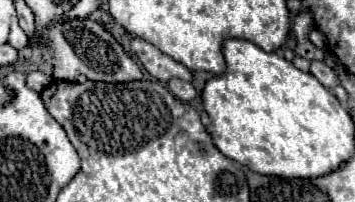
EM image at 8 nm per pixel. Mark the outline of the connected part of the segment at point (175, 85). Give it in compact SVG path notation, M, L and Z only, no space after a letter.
M171 79L171 81L167 83L167 89L169 89L177 99L181 99L181 101L185 101L185 103L195 97L193 85L191 85L191 83L185 83L185 81L181 81L181 79Z

